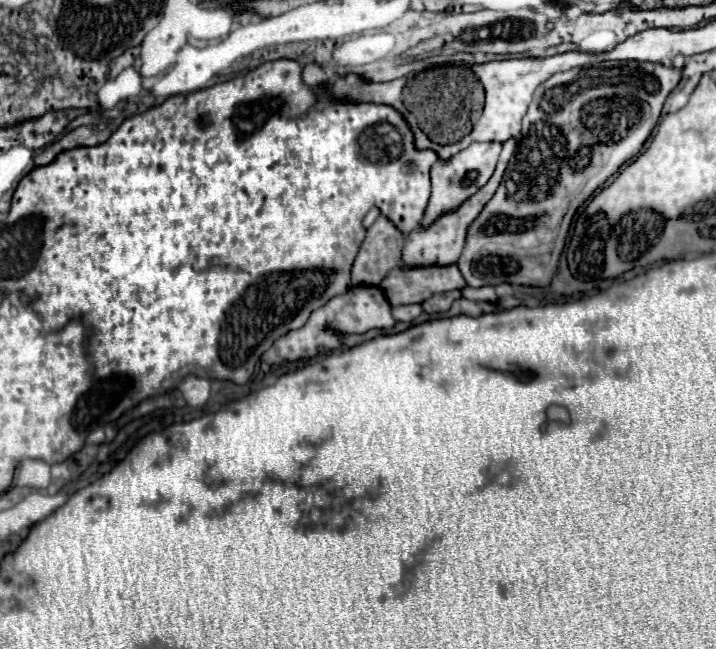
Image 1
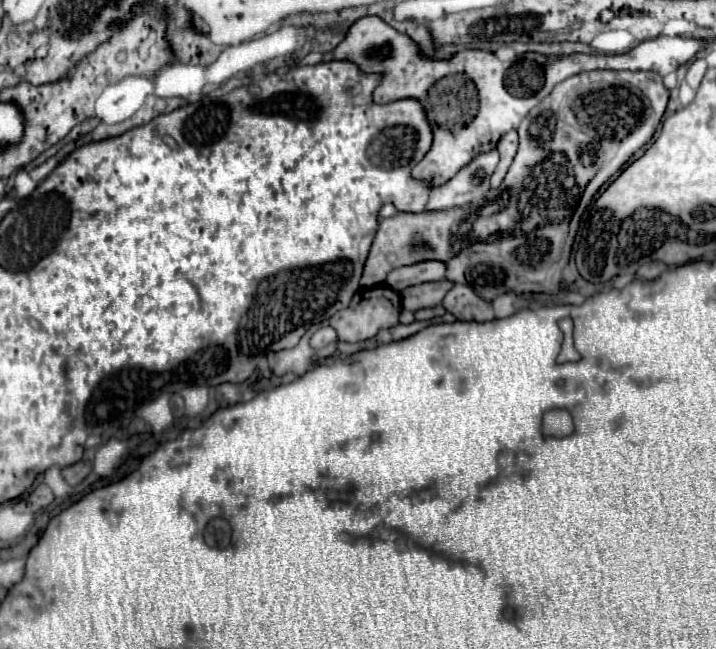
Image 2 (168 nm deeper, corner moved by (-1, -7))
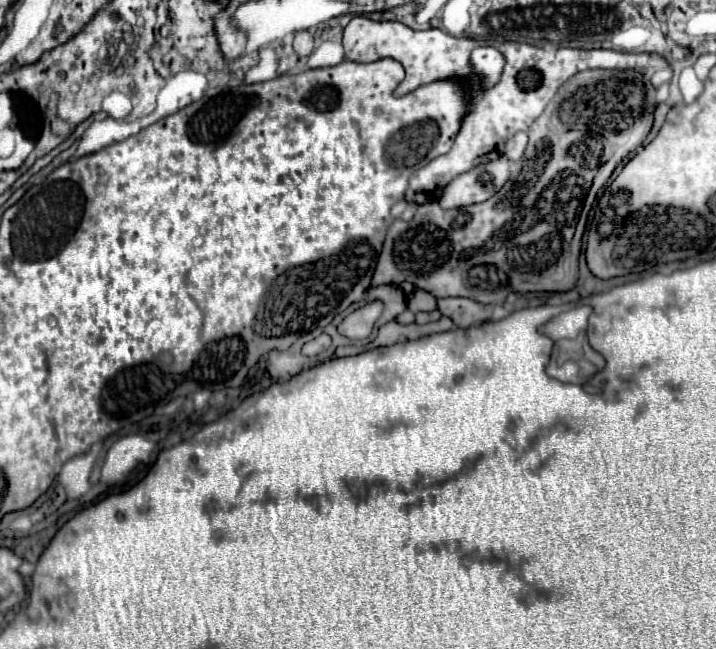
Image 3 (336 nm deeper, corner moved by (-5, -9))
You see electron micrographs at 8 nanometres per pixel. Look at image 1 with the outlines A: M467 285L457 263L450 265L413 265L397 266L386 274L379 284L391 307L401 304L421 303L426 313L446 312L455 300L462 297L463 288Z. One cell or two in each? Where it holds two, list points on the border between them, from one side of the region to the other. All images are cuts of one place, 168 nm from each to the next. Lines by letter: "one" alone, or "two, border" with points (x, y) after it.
A: two, border (460, 290), (457, 288), (433, 293), (420, 302)

